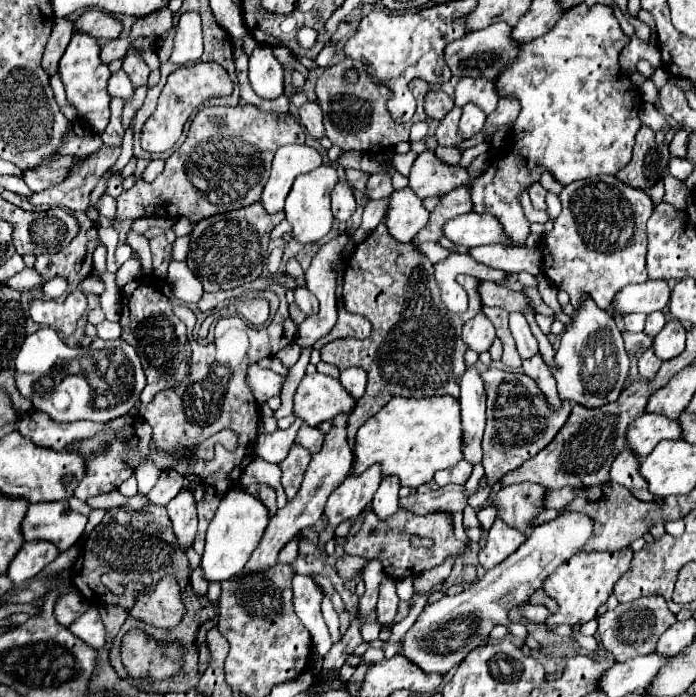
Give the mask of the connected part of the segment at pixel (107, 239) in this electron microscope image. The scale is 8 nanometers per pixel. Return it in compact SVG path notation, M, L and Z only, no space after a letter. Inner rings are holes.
M99 215L99 219L97 219L97 229L99 229L99 239L101 239L101 243L103 243L105 249L107 249L107 269L109 269L111 273L117 273L117 271L119 271L119 265L117 265L117 261L115 261L117 231L115 231L113 223L111 223L107 217L103 217L103 215Z

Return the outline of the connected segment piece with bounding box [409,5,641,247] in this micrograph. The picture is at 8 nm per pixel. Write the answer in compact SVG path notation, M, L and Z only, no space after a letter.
M577 5L577 9L569 9L569 13L563 13L549 33L531 43L521 45L513 63L509 63L495 79L497 95L515 97L521 103L521 111L513 123L507 145L489 159L487 169L481 171L477 177L471 177L467 171L455 171L455 167L449 167L443 161L435 159L433 151L423 151L411 169L411 189L421 199L425 199L443 197L457 187L467 187L473 211L479 215L493 215L505 229L505 235L509 237L507 245L523 247L529 235L529 221L523 213L519 199L521 193L529 189L533 183L537 183L545 171L551 173L561 185L569 185L573 181L593 175L615 175L631 161L635 135L641 129L641 91L619 67L619 53L629 41L631 37L623 33L613 7Z

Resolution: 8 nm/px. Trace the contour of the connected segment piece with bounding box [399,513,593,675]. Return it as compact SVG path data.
M563 513L557 519L535 527L529 535L529 539L525 541L525 545L521 545L521 549L517 549L517 553L509 555L501 565L493 567L491 571L487 571L481 579L473 581L471 587L467 587L463 593L449 597L443 595L439 601L429 603L423 613L419 615L419 619L415 621L415 625L405 633L403 643L401 643L401 655L407 657L409 661L413 661L419 669L423 669L425 673L439 673L439 675L447 675L455 665L459 665L473 649L477 649L479 645L485 645L489 639L489 633L493 627L497 625L505 625L509 627L509 611L513 607L519 607L523 603L529 601L529 597L541 587L541 583L561 565L565 563L571 555L575 555L579 551L581 545L585 545L589 533L593 531L593 521L589 521L589 517L585 517L583 513Z

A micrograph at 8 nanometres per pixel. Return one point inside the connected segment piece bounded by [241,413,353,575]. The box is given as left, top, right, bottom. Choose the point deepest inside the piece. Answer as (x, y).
(329, 467)

